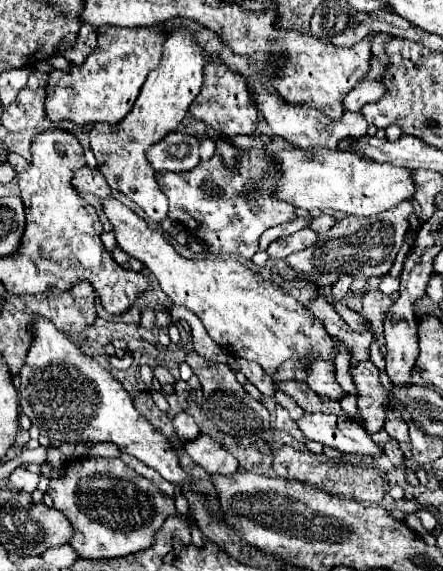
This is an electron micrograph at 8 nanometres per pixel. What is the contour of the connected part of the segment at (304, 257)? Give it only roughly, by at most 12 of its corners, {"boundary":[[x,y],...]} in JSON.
{"boundary":[[409,203],[345,217],[287,257],[301,279],[389,273],[409,229]]}

